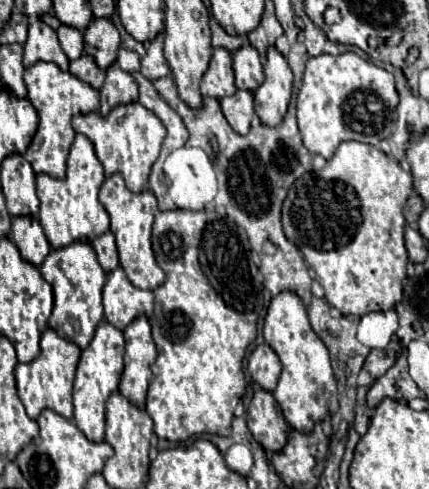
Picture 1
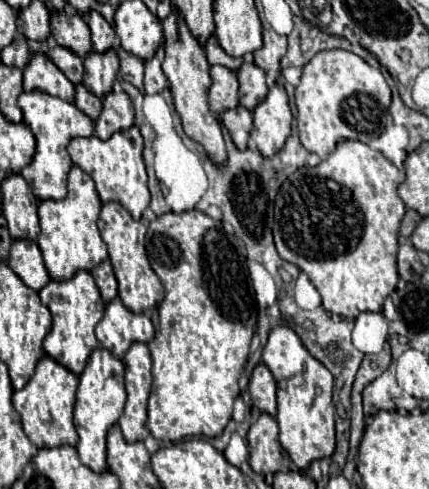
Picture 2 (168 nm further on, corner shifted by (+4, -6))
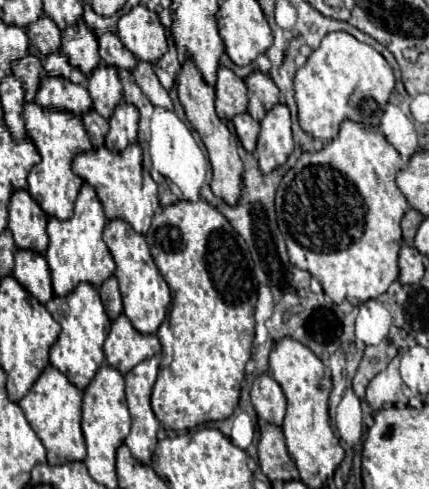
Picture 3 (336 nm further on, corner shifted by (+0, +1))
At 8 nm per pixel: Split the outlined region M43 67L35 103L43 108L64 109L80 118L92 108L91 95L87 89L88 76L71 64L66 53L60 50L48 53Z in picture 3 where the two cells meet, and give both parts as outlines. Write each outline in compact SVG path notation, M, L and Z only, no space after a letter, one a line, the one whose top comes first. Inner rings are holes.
M60 50L48 53L43 61L43 67L47 73L64 76L67 80L74 81L74 84L82 84L84 87L88 85L88 76L71 64L70 57L67 57L66 53L61 53Z
M46 71L41 74L34 101L43 108L64 109L80 118L92 108L91 95L87 87L74 84L74 81L67 80L64 76Z

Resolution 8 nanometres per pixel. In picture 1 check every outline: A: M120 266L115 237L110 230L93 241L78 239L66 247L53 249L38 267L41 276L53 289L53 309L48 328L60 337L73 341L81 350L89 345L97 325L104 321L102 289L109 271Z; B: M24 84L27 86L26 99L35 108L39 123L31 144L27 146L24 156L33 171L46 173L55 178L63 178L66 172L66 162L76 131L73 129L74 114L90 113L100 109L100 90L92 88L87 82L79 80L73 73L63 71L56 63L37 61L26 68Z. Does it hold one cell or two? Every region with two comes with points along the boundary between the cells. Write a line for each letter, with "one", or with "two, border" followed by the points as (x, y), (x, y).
A: two, border (90, 241), (98, 263), (107, 273)
B: one

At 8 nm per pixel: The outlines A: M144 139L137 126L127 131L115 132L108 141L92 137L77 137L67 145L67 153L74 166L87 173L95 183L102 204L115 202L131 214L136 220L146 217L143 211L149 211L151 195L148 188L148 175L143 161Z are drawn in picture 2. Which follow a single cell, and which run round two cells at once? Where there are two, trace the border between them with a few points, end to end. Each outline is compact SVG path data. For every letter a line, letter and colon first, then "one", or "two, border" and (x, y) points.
A: one

